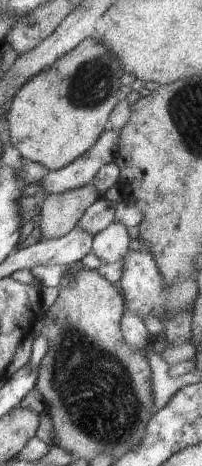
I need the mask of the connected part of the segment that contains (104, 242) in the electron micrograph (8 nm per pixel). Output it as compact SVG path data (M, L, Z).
M112 222L107 229L101 230L93 236L92 253L106 264L123 260L129 251L131 242L127 228L120 223Z

